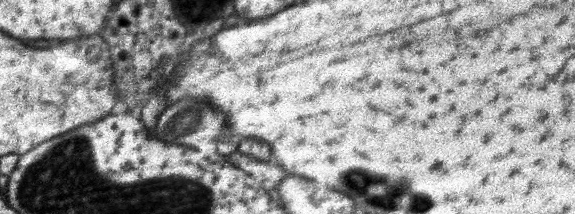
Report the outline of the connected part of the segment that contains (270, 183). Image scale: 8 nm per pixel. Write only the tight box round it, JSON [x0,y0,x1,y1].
[227,151,288,192]

